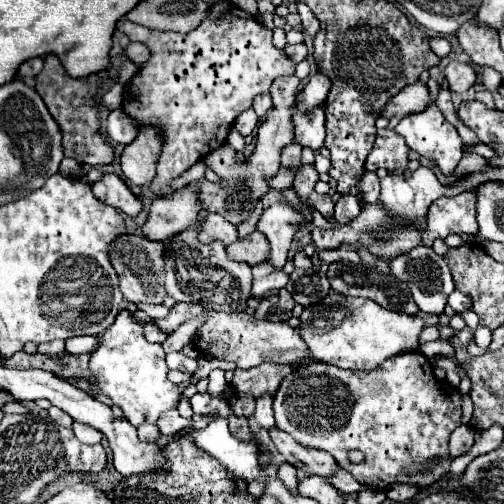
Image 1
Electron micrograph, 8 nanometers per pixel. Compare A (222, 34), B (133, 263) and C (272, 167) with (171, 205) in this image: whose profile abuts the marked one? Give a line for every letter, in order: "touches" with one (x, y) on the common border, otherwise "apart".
A: touches (166, 195)
B: touches (152, 239)
C: touches (199, 196)

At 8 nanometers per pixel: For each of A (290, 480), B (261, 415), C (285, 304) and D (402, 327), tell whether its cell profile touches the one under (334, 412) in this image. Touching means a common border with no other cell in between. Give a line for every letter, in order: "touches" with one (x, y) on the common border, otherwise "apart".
A: apart
B: touches (273, 411)
C: apart
D: touches (361, 369)

